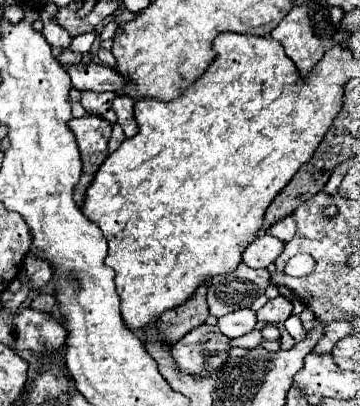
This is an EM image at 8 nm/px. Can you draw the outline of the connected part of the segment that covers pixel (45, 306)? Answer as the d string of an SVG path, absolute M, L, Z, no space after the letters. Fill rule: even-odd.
M39 294L35 300L33 300L33 304L31 304L33 308L37 308L37 310L41 310L41 312L47 312L47 314L51 314L53 312L53 308L55 308L55 298L51 296L51 294Z

